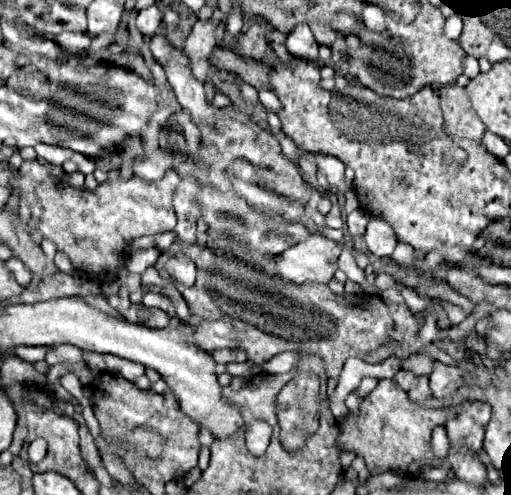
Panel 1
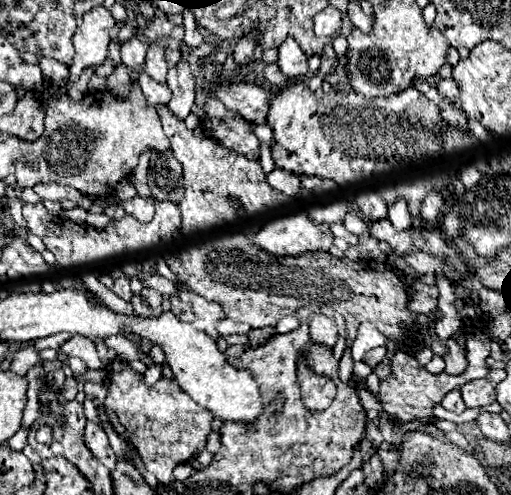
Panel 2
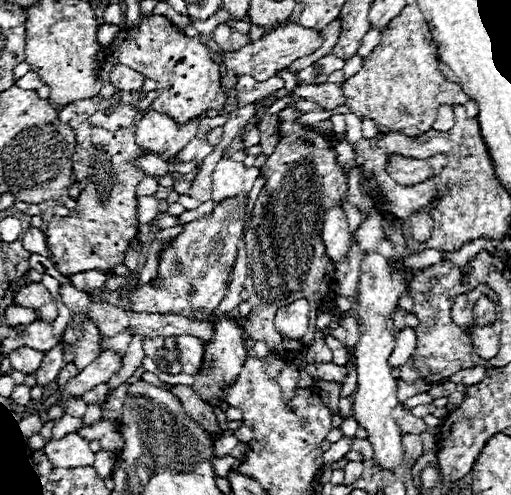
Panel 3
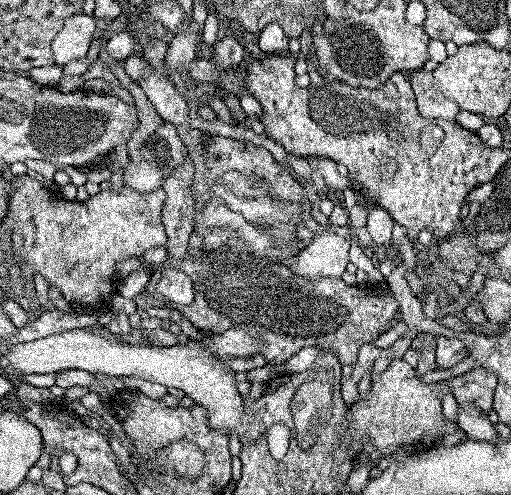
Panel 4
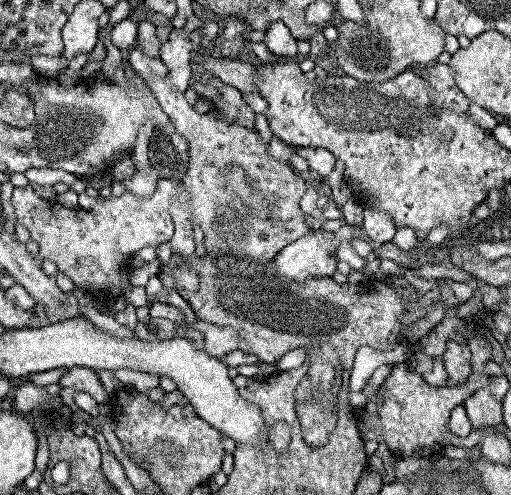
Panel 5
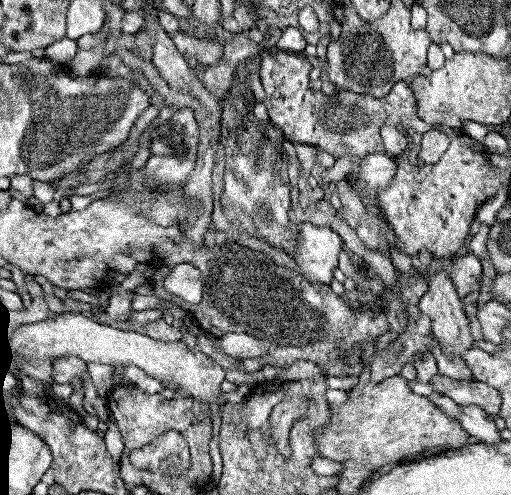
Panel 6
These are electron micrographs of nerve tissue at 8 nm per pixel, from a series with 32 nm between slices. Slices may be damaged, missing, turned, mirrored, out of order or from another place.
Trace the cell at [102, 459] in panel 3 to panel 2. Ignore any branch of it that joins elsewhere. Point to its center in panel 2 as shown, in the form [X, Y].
[51, 70]

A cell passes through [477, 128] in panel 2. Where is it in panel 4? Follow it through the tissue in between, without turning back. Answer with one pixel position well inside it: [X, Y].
[469, 120]

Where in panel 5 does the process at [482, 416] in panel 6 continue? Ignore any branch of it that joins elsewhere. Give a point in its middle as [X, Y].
[495, 447]

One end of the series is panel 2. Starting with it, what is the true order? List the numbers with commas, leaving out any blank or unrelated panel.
2, 5, 1, 4, 6, 3

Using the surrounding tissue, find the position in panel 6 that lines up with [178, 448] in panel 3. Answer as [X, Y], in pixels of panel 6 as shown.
[49, 141]

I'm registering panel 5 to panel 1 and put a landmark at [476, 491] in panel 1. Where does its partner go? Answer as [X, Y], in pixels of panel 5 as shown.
[501, 465]

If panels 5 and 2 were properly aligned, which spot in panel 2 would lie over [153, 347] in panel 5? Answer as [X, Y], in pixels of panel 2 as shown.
[145, 319]

